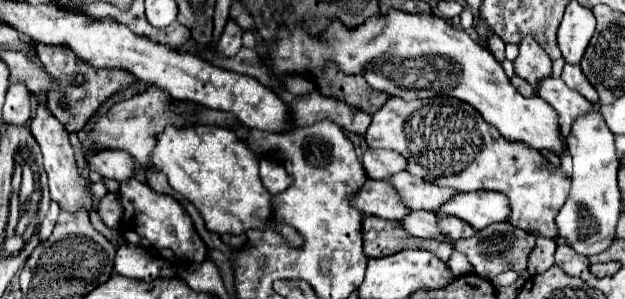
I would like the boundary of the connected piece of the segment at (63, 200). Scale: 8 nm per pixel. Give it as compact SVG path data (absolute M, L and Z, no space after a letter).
M45 102L39 104L39 108L37 108L37 116L31 124L31 134L33 134L33 138L37 140L37 144L43 152L45 172L47 172L47 178L49 178L51 200L57 202L63 212L69 212L73 216L81 210L85 210L87 214L95 212L93 196L87 190L87 180L81 176L81 172L77 168L77 160L75 160L75 154L73 154L73 148L71 148L71 142L69 142L69 134L63 128L63 124L57 118L53 118L53 114L49 114L49 108L47 108Z

